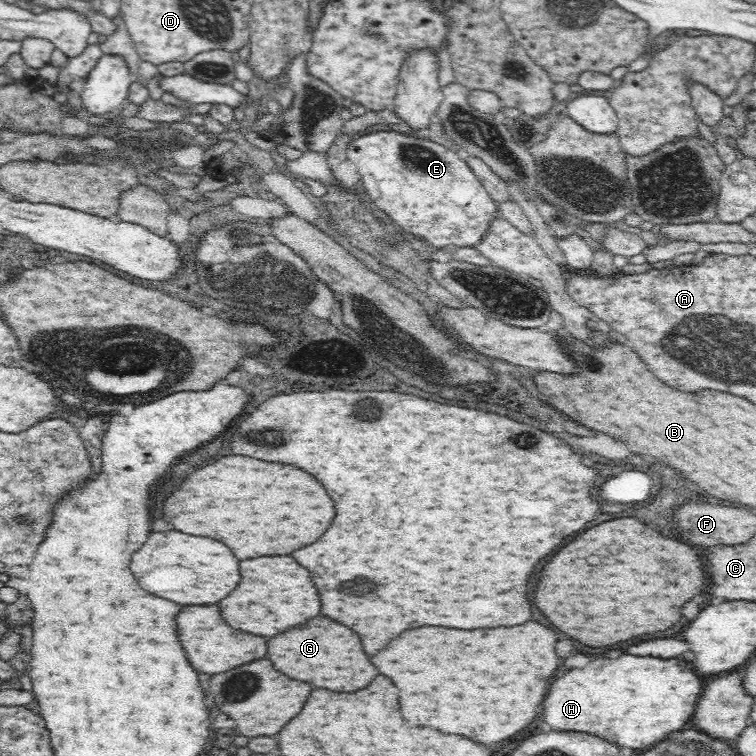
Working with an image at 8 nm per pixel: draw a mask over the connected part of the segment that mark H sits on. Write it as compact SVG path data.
M622 654L618 658L596 658L584 668L570 668L554 676L540 716L552 730L588 732L638 750L664 740L668 732L680 730L690 718L698 694L700 678L690 670L688 662Z

